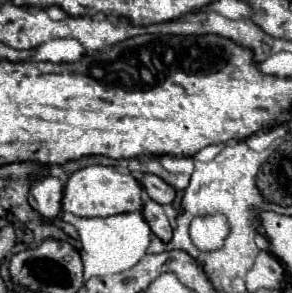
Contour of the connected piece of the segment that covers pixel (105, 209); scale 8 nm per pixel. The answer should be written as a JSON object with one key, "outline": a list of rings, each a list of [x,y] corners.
{"outline":[[[88,166],[70,174],[64,188],[62,208],[76,216],[114,216],[126,212],[140,212],[144,208],[142,200],[144,188],[132,174],[122,174],[110,166]]]}

